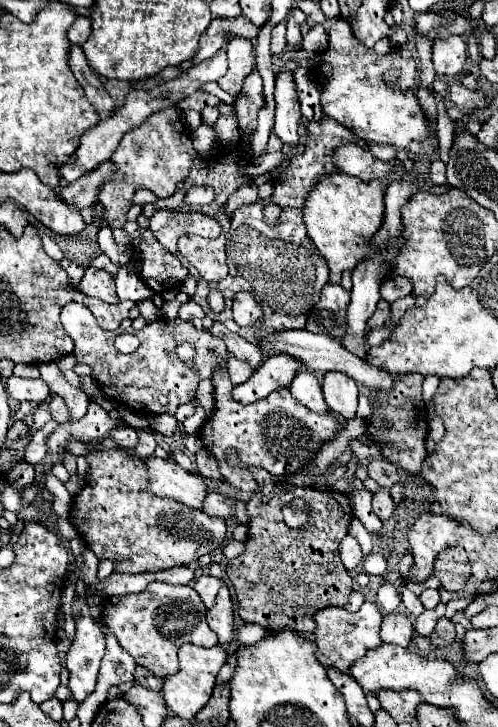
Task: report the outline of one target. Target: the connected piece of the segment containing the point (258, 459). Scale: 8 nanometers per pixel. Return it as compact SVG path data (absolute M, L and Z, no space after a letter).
M221 366L213 374L217 410L209 416L209 420L201 426L197 436L205 438L205 446L217 458L219 470L225 476L225 482L237 486L241 490L255 490L257 484L245 484L245 474L233 474L233 466L227 462L227 452L233 448L239 456L239 464L243 468L257 466L265 468L273 476L287 476L297 472L307 464L307 460L319 450L319 444L333 438L335 432L341 430L341 424L335 414L315 414L309 408L301 406L289 392L289 388L279 388L267 398L243 406L231 398L231 380L227 368Z

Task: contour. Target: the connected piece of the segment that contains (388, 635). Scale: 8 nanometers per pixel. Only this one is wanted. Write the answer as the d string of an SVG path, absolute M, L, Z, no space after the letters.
M397 612L397 614L389 614L383 618L383 624L381 624L383 642L407 648L411 642L411 634L413 634L413 624L407 614Z

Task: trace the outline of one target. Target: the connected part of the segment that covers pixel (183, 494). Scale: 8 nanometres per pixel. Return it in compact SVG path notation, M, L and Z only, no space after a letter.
M147 458L151 490L159 498L173 498L191 508L201 510L201 502L207 496L207 484L195 472L183 470L173 460Z

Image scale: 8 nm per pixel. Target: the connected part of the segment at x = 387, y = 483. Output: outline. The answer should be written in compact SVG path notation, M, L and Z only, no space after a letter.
M373 458L373 460L367 464L367 468L369 468L369 476L371 476L377 484L381 484L383 488L391 488L395 482L399 482L397 468L395 468L391 462L387 462L385 458Z

